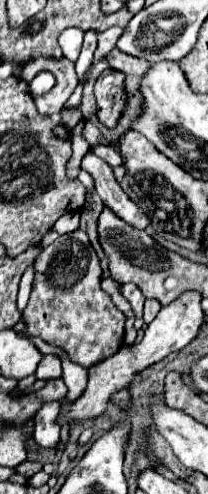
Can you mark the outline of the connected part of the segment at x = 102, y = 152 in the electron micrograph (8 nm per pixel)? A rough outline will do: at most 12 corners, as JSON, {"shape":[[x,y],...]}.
{"shape":[[96,144],[90,148],[98,158],[110,166],[122,164],[112,146]]}

